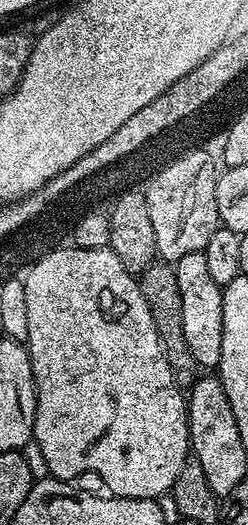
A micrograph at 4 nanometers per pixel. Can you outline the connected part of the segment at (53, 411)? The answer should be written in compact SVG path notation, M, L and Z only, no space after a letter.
M108 247L65 248L50 248L28 266L29 274L23 277L27 291L27 348L33 382L37 384L33 441L48 472L58 481L72 482L80 473L97 472L112 496L161 499L172 490L179 471L191 457L186 394L173 382L138 278L119 263Z

